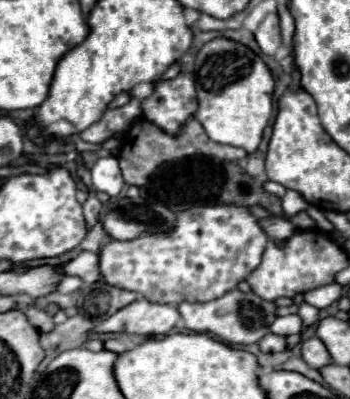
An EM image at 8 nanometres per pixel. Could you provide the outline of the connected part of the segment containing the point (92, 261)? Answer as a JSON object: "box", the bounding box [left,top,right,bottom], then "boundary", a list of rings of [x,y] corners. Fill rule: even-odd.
{"box":[57,251,99,283],"boundary":[[[81,251],[75,259],[57,265],[57,271],[63,277],[75,275],[75,277],[81,277],[85,283],[95,283],[99,281],[99,271],[95,271],[95,267],[97,267],[97,255],[89,251]]]}

